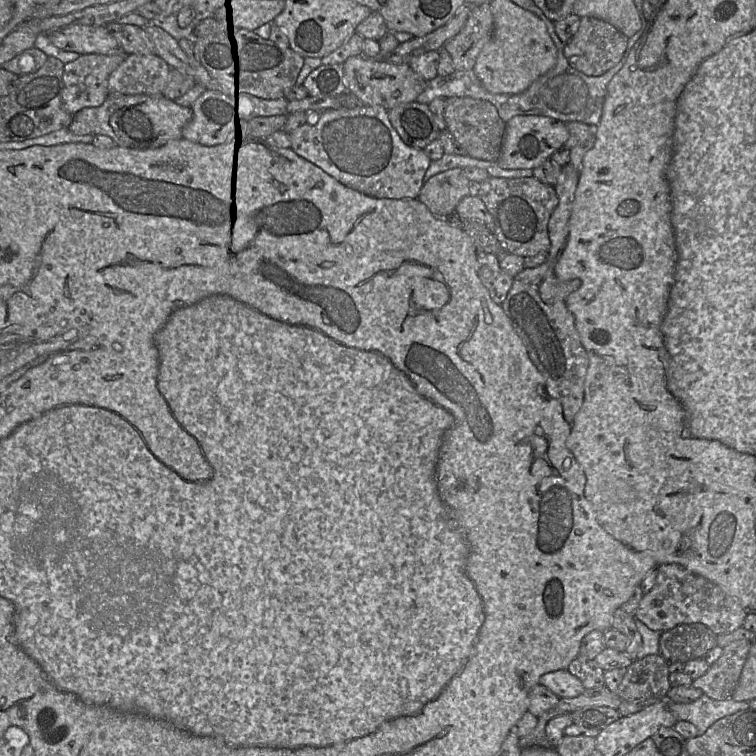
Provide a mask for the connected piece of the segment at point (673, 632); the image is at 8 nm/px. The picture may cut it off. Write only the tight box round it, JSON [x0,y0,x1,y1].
[659,623,717,664]

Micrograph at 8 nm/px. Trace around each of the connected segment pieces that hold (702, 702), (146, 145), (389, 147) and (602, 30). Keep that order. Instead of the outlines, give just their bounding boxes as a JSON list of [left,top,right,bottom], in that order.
[[668,694,749,736],[69,94,192,149],[287,104,431,199],[563,17,628,77]]

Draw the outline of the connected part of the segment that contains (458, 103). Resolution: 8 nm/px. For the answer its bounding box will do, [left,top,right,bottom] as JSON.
[443,97,505,161]

